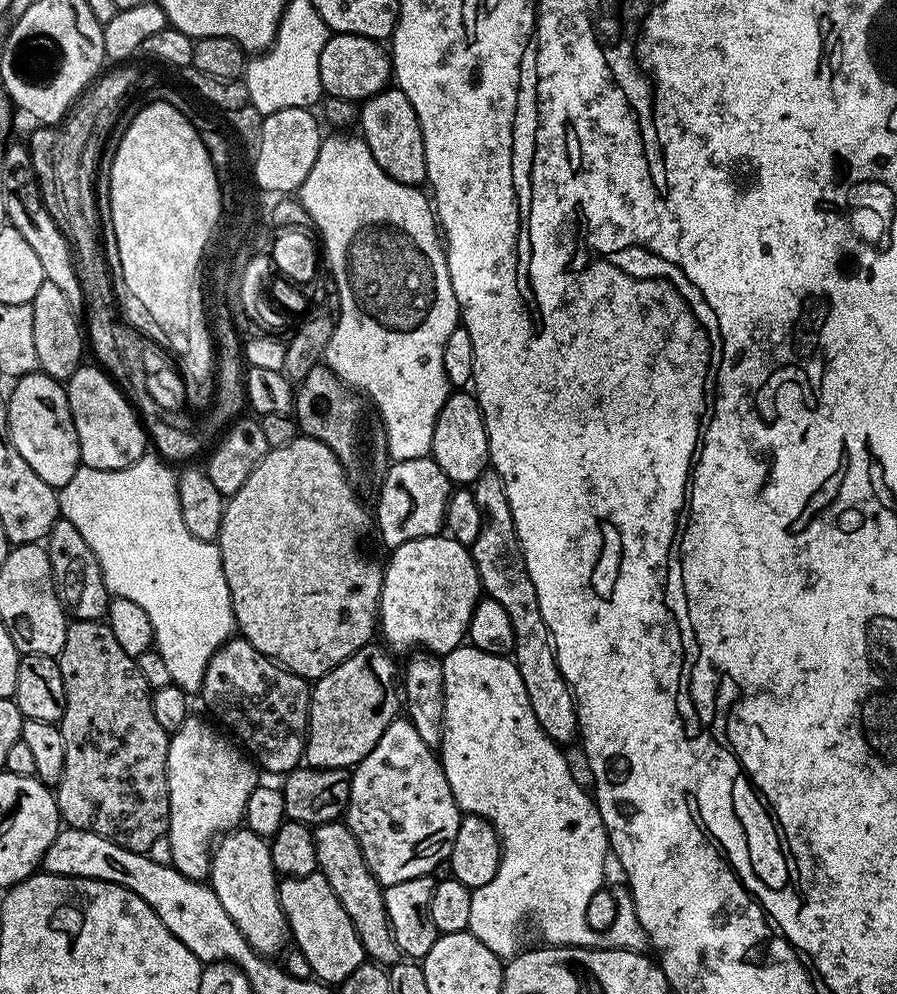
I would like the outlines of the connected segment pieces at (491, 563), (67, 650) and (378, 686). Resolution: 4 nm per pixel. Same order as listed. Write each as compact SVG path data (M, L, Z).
M485 470L471 485L470 491L474 494L474 502L478 502L478 514L482 514L484 519L478 538L470 546L474 566L480 575L480 587L487 599L499 602L506 609L506 614L510 614L510 626L514 626L511 659L518 666L518 674L522 674L530 706L534 706L534 718L538 718L542 730L555 744L568 746L578 736L576 699L572 697L572 687L564 681L556 661L556 649L552 647L552 637L548 635L548 627L540 613L538 594L534 590L534 582L530 582L530 574L520 552L506 486L494 470Z
M72 620L66 630L66 642L58 659L62 670L62 682L66 682L66 710L59 722L62 738L66 742L66 766L62 770L62 778L54 785L54 795L61 821L69 828L90 830L126 850L148 854L151 847L154 846L154 842L166 835L168 819L170 818L170 794L168 793L168 741L170 733L162 730L162 726L158 726L158 722L154 718L153 689L149 688L146 678L142 678L142 670L137 657L126 654L126 650L122 650L122 646L118 646L118 642L114 639L114 630L110 630L110 626L106 622Z
M369 646L367 648L360 648L353 656L343 660L338 667L334 670L330 670L322 679L315 681L315 683L311 685L312 701L308 704L308 740L304 744L304 760L306 761L307 767L311 769L351 769L353 766L359 764L362 758L366 758L366 754L370 754L370 750L374 750L374 746L378 742L378 738L382 738L386 726L390 726L390 722L397 719L399 712L396 711L401 711L402 708L402 696L398 691L398 664L396 668L395 662L392 661L392 659L394 659L393 653L389 651L387 647L376 647L377 646Z

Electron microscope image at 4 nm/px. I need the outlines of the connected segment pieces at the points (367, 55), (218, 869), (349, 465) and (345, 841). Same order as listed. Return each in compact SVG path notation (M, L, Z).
M349 32L332 34L319 59L319 77L324 96L363 102L389 87L393 76L392 58L385 45Z
M243 826L219 837L212 849L210 887L214 894L218 894L222 910L230 914L242 938L246 938L246 942L260 955L276 958L290 944L288 919L284 917L280 905L278 873L272 862L269 841L265 837Z
M327 366L312 368L295 389L294 419L303 435L330 446L357 493L375 493L379 489L390 467L388 443L383 424L357 389L348 387Z
M335 822L319 825L314 835L317 869L326 878L326 882L330 882L334 894L338 894L338 902L342 902L342 910L350 914L354 922L354 930L364 947L365 957L381 966L400 963L402 954L390 930L390 922L384 905L384 888L366 866L362 850L354 834L348 829L347 823Z

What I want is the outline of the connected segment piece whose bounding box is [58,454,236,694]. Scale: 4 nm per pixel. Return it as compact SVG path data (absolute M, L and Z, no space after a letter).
M146 454L142 458L138 458L138 462L134 462L130 466L110 470L109 472L82 466L74 474L74 478L70 478L70 482L66 482L66 486L59 489L60 515L76 527L78 534L82 534L82 538L86 538L86 546L90 546L90 550L94 550L94 554L98 558L98 566L102 570L104 584L108 587L109 593L113 597L130 598L130 602L138 602L138 606L142 606L142 610L146 610L146 615L150 617L150 626L154 626L155 651L162 654L162 662L166 662L166 670L170 670L172 683L178 685L184 692L196 694L200 691L206 674L206 666L210 662L212 655L224 643L233 639L234 629L236 628L236 615L232 609L230 586L226 586L226 574L222 570L219 547L213 541L194 538L194 534L190 534L190 530L186 530L186 522L182 522L182 510L178 506L178 494L176 493L177 473L175 471L171 472L167 467L171 468L156 454Z

